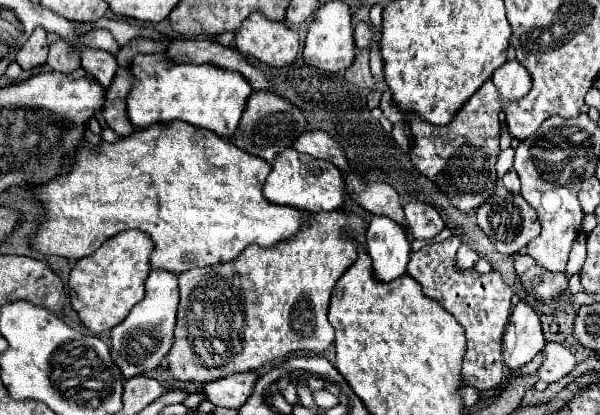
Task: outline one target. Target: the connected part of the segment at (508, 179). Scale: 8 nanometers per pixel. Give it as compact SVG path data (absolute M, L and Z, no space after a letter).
M514 169L506 171L506 175L502 177L502 183L508 191L520 191L520 179L518 179L518 173Z

